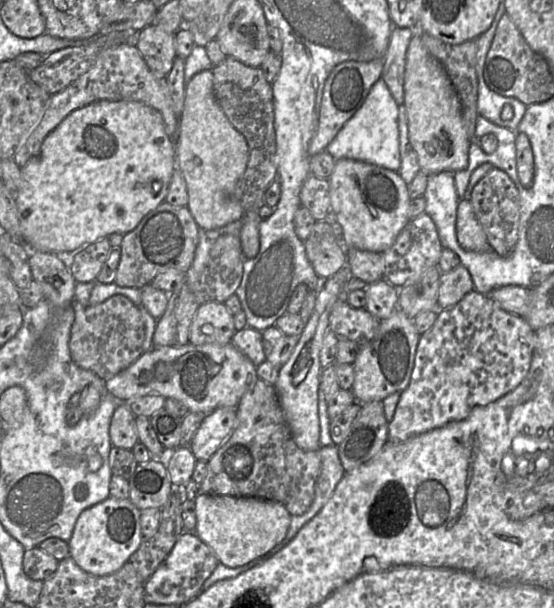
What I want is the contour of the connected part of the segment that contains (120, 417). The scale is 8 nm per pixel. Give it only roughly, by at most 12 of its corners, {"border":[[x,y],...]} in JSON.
{"border":[[127,403],[115,409],[112,446],[131,450],[139,441],[136,416]]}

